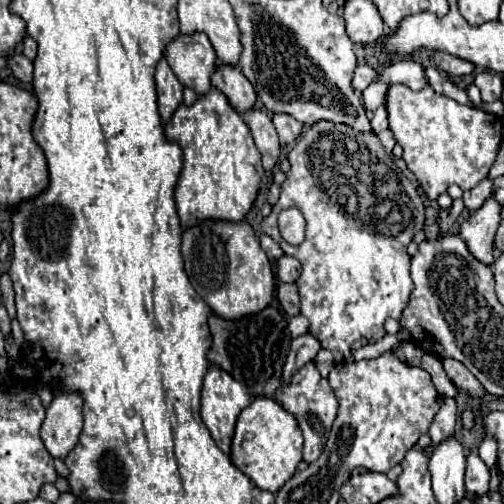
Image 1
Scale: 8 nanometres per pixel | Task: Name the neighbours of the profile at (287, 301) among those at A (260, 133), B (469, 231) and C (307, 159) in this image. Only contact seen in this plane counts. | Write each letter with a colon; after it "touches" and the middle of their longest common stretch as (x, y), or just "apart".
A: apart
B: apart
C: touches (299, 298)

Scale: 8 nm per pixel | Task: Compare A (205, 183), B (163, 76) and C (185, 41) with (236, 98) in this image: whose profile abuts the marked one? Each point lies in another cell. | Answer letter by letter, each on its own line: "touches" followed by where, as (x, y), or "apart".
A: touches (227, 100)
B: apart
C: touches (212, 74)

